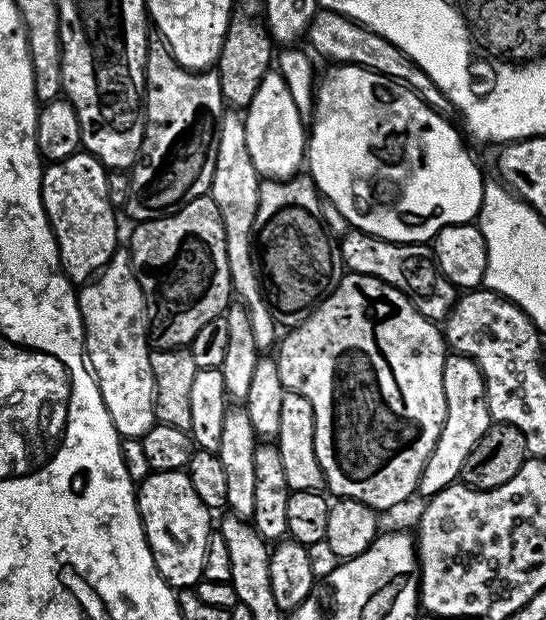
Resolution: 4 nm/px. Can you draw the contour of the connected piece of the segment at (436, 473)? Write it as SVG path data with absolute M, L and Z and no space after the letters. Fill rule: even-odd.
M458 354L448 355L443 363L443 385L447 417L439 435L437 446L419 479L418 495L430 498L460 479L463 463L493 423L487 405L483 375L474 360Z

